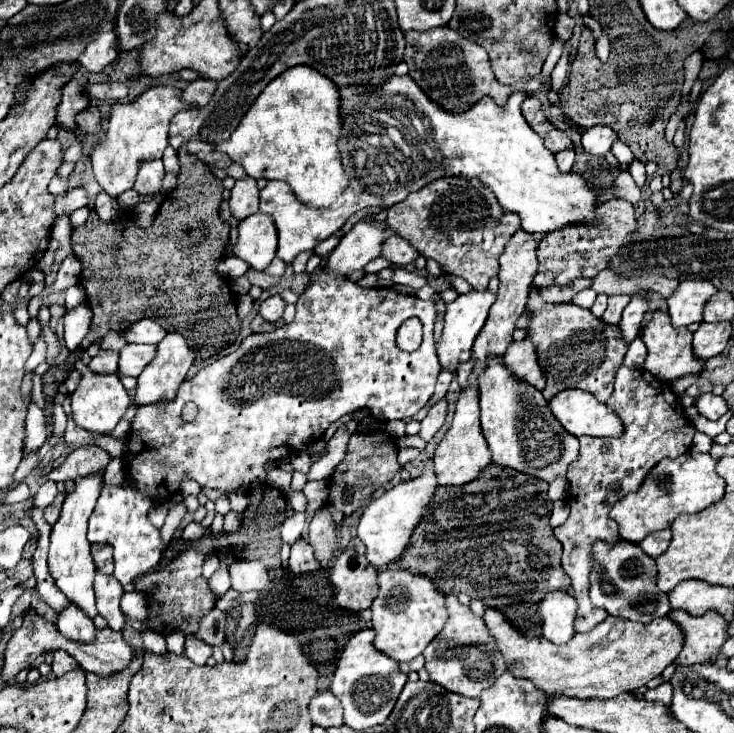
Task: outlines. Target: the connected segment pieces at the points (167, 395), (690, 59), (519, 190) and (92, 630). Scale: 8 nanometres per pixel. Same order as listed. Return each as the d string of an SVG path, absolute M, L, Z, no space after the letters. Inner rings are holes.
M168 333L156 347L156 357L138 377L136 403L156 403L172 399L184 381L190 365L194 363L194 351L188 347L180 333Z
M694 51L692 55L686 57L686 61L684 61L685 81L682 89L683 97L690 94L696 77L698 77L698 73L700 73L702 63L704 63L702 51Z
M392 75L380 87L338 87L340 91L340 157L346 165L346 175L350 185L340 193L340 199L326 209L312 209L306 203L300 203L292 189L284 181L268 181L260 191L260 211L274 219L278 229L278 251L276 255L284 263L308 249L314 249L318 241L334 235L354 213L366 207L392 207L404 201L412 191L426 187L428 183L440 177L464 177L478 179L484 183L498 199L506 211L514 211L522 219L522 229L528 233L548 233L562 229L570 223L594 223L594 209L598 191L578 173L560 173L554 161L554 153L548 151L538 133L526 123L520 113L520 103L526 99L526 93L512 93L506 105L496 105L490 97L476 101L468 111L452 113L444 107L432 103L428 95L412 81L410 75L398 77Z
M70 605L60 617L58 617L58 629L60 633L70 639L70 641L78 641L78 643L88 643L94 639L96 635L96 627L92 623L90 617L86 617L78 607Z

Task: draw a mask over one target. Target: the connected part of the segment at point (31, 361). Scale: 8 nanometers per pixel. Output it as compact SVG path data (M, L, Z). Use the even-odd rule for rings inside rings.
M40 337L40 339L34 343L34 351L32 351L32 355L28 357L28 361L26 361L26 373L34 371L36 365L40 365L40 363L44 361L44 357L46 357L46 343L44 343L42 337Z

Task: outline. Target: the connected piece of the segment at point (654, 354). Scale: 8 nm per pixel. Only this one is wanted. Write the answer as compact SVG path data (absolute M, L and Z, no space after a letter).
M654 313L652 321L642 329L642 339L648 347L648 357L646 357L644 369L666 383L672 383L678 377L698 375L704 369L704 361L694 355L692 333L688 329L674 329L670 323L670 317L666 313Z

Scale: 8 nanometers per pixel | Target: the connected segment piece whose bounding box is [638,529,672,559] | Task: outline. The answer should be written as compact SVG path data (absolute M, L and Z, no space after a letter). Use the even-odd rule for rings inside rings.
M664 529L664 531L656 531L656 533L650 533L644 541L640 541L638 545L640 545L640 549L642 551L646 551L650 557L658 557L658 555L662 555L664 551L666 551L666 547L668 547L668 543L670 543L670 529Z

